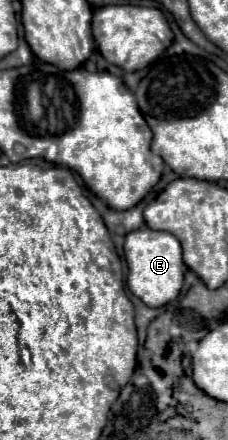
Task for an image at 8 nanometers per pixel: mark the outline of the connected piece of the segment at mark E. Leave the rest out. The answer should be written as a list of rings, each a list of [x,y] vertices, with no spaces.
[[[146,225],[130,231],[124,241],[124,257],[128,263],[128,287],[148,307],[162,307],[178,297],[184,281],[184,261],[180,241],[172,233],[154,231]]]

